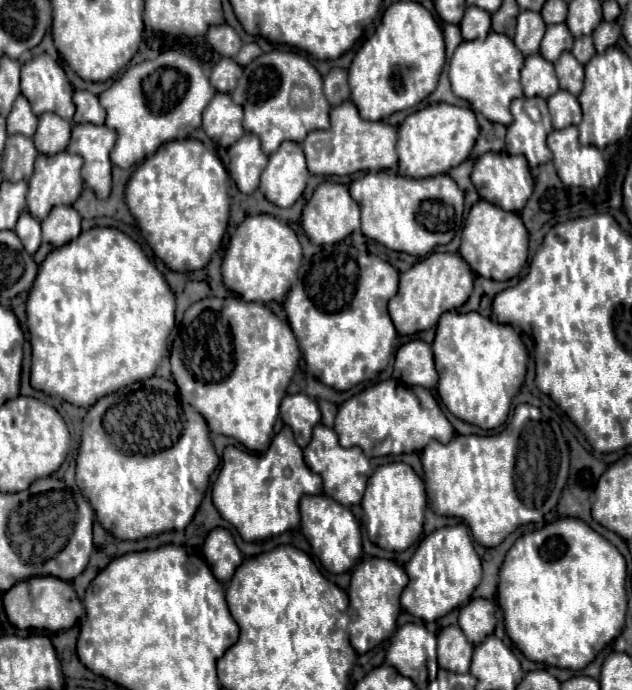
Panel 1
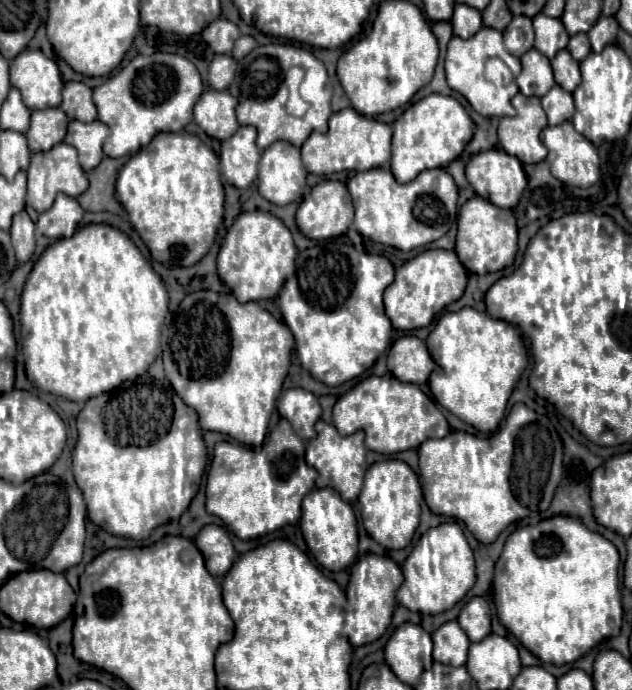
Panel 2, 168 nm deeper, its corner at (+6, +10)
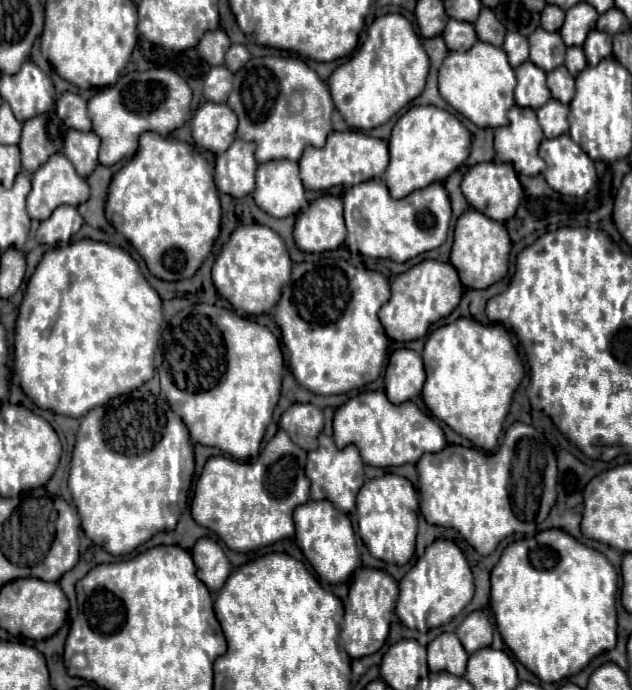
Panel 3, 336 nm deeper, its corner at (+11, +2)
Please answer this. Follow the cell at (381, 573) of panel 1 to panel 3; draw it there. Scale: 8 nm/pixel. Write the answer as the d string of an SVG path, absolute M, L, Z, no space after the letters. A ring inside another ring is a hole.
M361 568L355 572L349 598L345 602L345 618L341 624L341 638L351 658L375 654L385 644L389 634L389 622L395 612L397 594L399 594L397 582L387 572L375 568Z

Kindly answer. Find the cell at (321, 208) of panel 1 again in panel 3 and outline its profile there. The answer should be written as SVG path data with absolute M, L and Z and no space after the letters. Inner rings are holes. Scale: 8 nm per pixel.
M321 196L309 204L295 222L295 242L303 252L335 250L345 240L343 202L337 196Z

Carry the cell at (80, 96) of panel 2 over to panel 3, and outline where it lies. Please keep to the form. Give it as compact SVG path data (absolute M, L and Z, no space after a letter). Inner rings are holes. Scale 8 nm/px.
M65 92L59 100L57 100L57 116L65 122L67 128L75 128L75 130L91 130L91 120L87 116L87 102L71 92Z

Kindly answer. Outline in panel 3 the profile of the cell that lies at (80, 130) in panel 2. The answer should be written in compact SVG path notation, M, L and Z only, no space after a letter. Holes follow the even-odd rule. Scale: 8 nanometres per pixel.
M70 129L64 137L63 154L73 162L77 174L89 176L97 166L99 138L93 132L79 132Z

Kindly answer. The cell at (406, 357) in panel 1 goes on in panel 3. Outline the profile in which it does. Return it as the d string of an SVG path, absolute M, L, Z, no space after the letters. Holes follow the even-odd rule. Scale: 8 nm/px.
M401 348L389 356L385 392L391 402L409 402L421 394L425 384L423 360L417 352Z

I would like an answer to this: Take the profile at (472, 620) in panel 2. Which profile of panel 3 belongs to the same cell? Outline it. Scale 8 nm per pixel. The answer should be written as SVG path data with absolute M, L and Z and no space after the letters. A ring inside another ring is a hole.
M477 610L471 612L463 624L457 628L457 638L461 638L461 644L465 646L467 654L473 654L485 646L491 646L491 636L493 636L493 626L489 618Z

